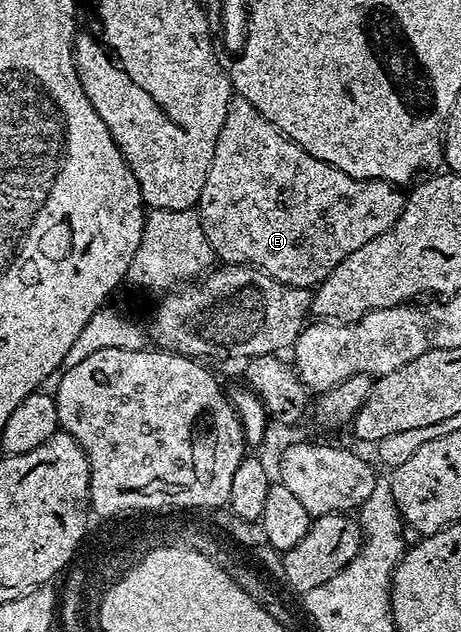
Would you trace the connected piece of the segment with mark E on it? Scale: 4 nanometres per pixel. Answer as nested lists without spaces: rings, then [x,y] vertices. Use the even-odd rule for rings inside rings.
[[[233,95],[230,106],[226,106],[226,122],[222,122],[222,134],[218,134],[218,146],[214,146],[214,162],[210,162],[210,170],[206,174],[206,186],[202,186],[198,211],[202,230],[206,230],[206,238],[210,242],[217,261],[226,264],[253,264],[254,267],[262,269],[263,272],[270,274],[275,280],[286,286],[312,290],[332,273],[334,266],[338,266],[342,258],[350,258],[350,254],[366,246],[370,238],[378,238],[378,234],[390,230],[390,226],[394,226],[394,222],[398,222],[402,214],[405,197],[405,193],[397,185],[385,180],[350,178],[350,174],[342,174],[342,170],[334,170],[334,166],[314,158],[314,154],[306,154],[302,146],[286,138],[269,120],[262,118],[262,114],[258,114],[258,110],[254,110],[254,106],[246,102],[246,98]]]

